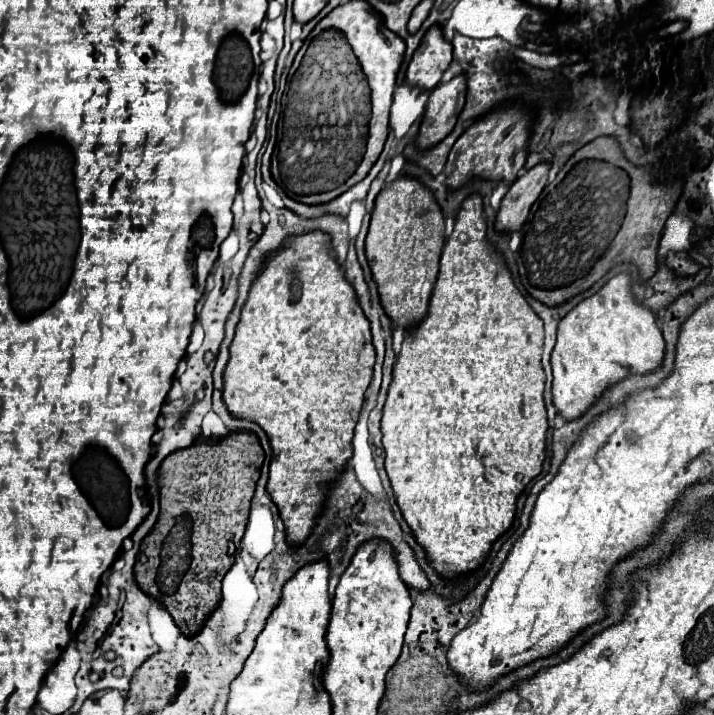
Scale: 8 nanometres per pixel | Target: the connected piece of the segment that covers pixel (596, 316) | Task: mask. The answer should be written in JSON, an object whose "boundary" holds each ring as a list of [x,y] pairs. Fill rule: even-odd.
{"boundary":[[[618,274],[614,276],[596,296],[580,302],[570,314],[566,314],[560,320],[558,326],[558,340],[552,352],[552,372],[554,372],[554,382],[552,382],[552,402],[558,410],[558,414],[564,420],[576,420],[582,416],[590,406],[594,406],[602,394],[612,386],[618,384],[620,380],[632,376],[632,374],[650,374],[662,366],[664,360],[664,338],[660,328],[656,326],[656,316],[644,308],[640,302],[634,300],[630,292],[630,278],[628,274]],[[618,368],[624,368],[624,376],[616,376]]]}

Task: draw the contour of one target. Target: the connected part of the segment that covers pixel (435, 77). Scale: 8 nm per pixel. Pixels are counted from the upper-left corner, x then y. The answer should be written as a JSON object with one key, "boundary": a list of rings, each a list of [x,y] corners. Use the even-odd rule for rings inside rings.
{"boundary":[[[432,26],[422,38],[418,50],[414,52],[404,82],[430,92],[440,84],[440,78],[450,66],[450,62],[452,62],[452,44],[444,40],[440,26]]]}

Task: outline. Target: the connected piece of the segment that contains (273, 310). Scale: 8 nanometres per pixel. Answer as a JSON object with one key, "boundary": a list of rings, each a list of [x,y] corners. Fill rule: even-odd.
{"boundary":[[[310,232],[290,238],[288,248],[274,254],[252,284],[230,346],[222,396],[232,416],[256,422],[266,432],[274,452],[266,490],[286,526],[286,542],[300,546],[310,536],[314,520],[322,514],[328,492],[326,484],[336,480],[338,472],[352,458],[352,436],[364,404],[364,392],[372,378],[376,352],[372,348],[370,324],[358,306],[356,292],[344,278],[338,262],[330,256],[328,234]],[[294,280],[300,282],[298,298],[292,294]]]}

